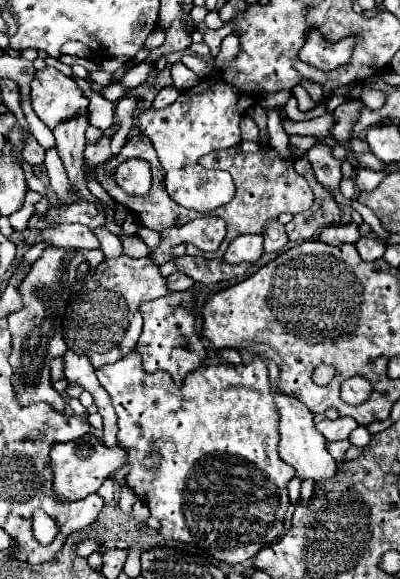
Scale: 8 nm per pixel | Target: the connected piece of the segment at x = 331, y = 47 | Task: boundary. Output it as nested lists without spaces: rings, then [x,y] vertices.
[[[311,30],[309,36],[307,36],[305,46],[299,52],[299,58],[303,62],[327,72],[327,70],[335,70],[335,68],[347,64],[349,58],[351,58],[353,46],[355,46],[353,36],[343,38],[339,42],[327,42],[319,34],[319,30]]]

